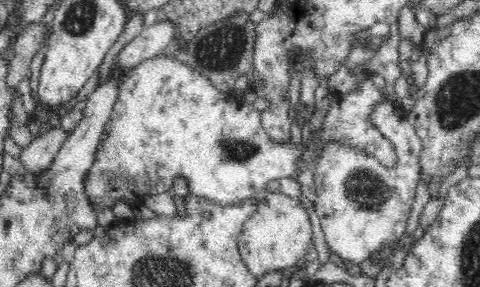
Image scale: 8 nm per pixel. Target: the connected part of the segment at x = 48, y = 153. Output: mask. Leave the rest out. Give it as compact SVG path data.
M59 126L41 134L22 149L19 160L27 172L40 173L48 169L69 134L70 131Z

